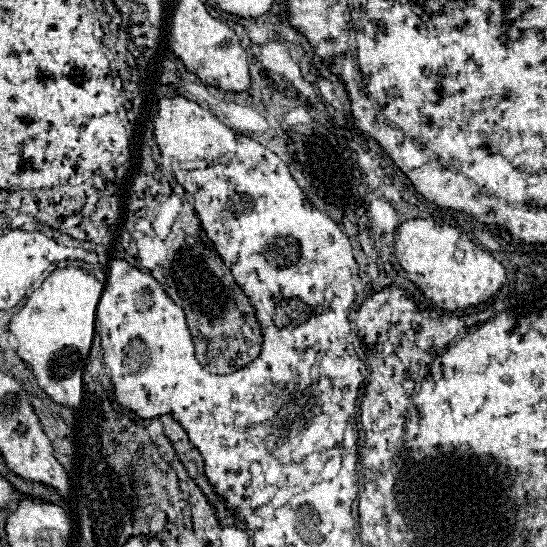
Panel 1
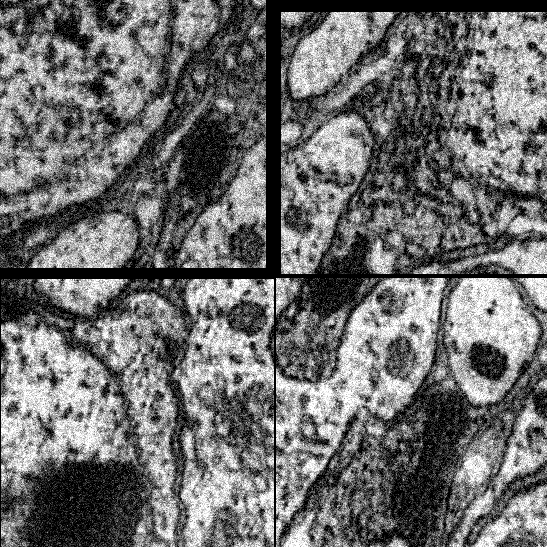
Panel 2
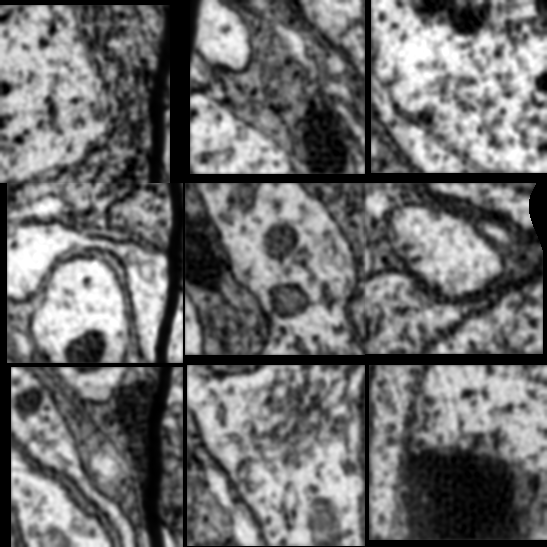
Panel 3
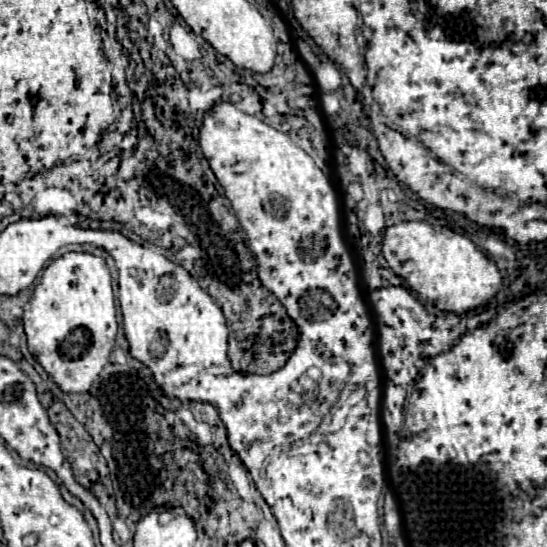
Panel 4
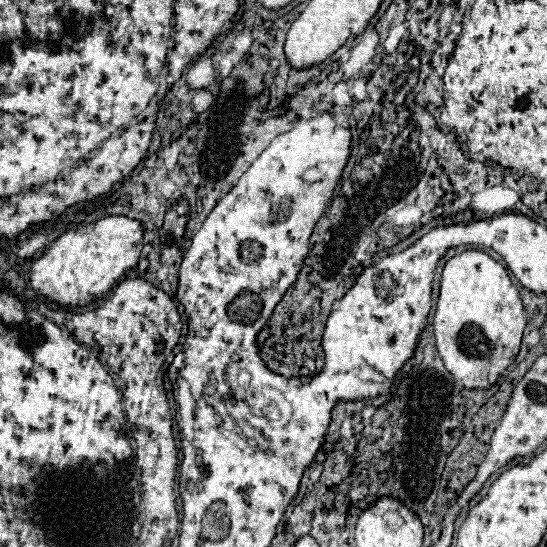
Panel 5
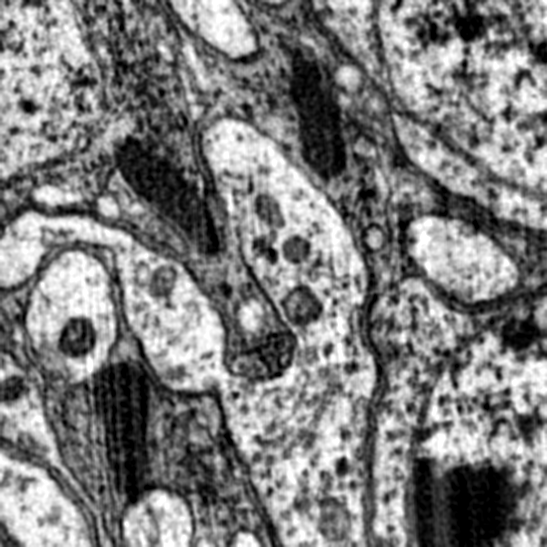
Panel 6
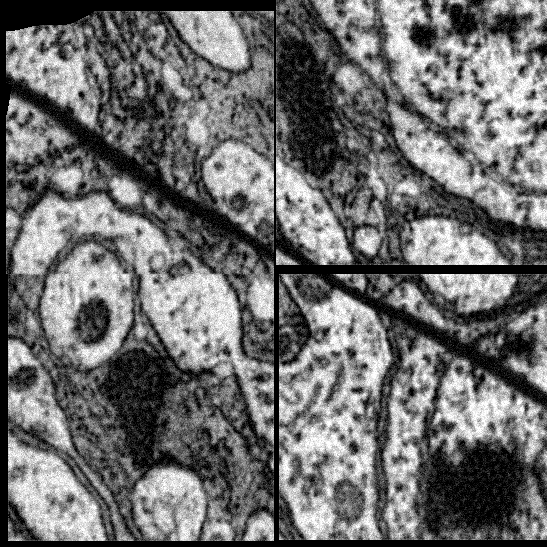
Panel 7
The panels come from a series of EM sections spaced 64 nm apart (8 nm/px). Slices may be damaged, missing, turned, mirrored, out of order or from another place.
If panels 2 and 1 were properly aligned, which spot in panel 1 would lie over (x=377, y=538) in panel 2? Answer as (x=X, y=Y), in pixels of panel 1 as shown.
(x=153, y=531)

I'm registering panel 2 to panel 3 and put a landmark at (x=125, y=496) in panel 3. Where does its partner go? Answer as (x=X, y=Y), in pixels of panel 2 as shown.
(x=455, y=496)

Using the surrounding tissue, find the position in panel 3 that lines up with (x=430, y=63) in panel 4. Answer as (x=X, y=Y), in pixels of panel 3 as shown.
(x=439, y=49)

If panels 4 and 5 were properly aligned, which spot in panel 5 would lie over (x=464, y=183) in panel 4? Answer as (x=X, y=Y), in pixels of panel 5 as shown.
(x=69, y=179)

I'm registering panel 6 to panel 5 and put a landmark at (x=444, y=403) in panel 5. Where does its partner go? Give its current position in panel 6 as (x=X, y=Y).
(x=102, y=403)

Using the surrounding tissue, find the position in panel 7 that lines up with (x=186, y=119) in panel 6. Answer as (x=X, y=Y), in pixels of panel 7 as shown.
(x=183, y=144)

